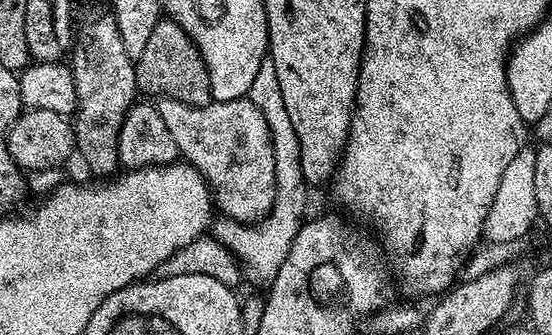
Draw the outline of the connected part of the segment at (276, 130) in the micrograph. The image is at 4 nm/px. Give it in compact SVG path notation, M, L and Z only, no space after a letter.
M270 60L261 64L261 72L257 72L257 80L253 80L253 88L249 97L265 116L275 144L275 203L262 222L240 225L239 234L231 234L233 226L227 220L223 220L219 227L216 225L213 234L218 238L219 243L232 250L246 269L248 266L257 277L267 282L275 278L281 264L285 264L285 256L289 256L289 248L304 224L305 215L303 213L307 210L309 186L304 182L301 172L297 132L293 128L293 120L289 120L289 112L281 96L281 84L277 82L277 72Z

